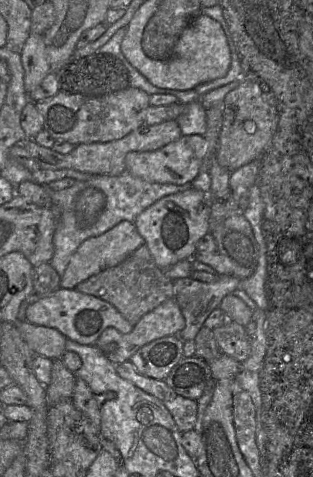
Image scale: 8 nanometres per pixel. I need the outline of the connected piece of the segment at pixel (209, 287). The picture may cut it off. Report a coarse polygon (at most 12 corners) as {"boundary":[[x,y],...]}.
{"boundary":[[219,276],[211,283],[173,280],[173,297],[194,340],[211,311],[238,288],[240,279]]}

